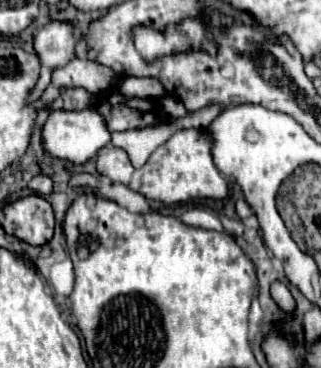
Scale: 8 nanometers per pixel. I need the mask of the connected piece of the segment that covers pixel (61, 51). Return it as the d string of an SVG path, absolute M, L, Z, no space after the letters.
M50 21L34 35L34 49L40 57L40 77L30 91L28 103L40 99L52 81L52 73L66 67L74 57L78 43L76 27L72 21Z

